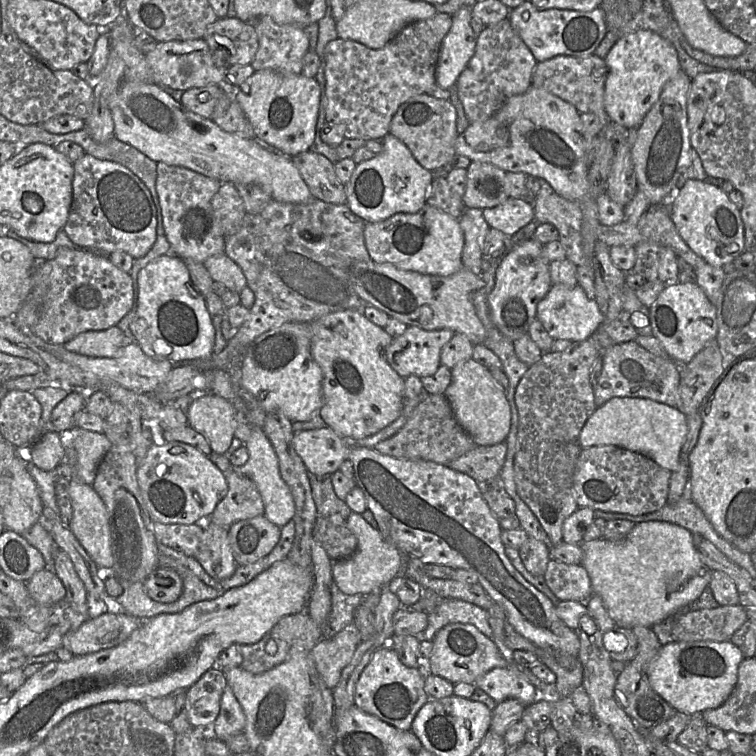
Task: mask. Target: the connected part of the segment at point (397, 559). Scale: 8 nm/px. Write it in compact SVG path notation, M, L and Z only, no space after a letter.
M351 512L346 526L357 538L357 549L346 559L332 563L332 578L337 587L345 594L364 596L378 593L382 587L403 572L403 559L400 551L382 533L373 528L361 514Z

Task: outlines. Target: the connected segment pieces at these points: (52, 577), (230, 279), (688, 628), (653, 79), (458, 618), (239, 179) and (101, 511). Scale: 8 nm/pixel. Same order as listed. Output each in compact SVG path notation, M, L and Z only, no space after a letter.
M51 569L35 572L25 583L31 598L40 605L52 606L64 600L65 587Z
M226 253L211 256L203 264L212 279L223 283L229 290L241 293L247 286L247 280L242 269Z
M740 604L690 611L672 627L672 641L727 641L748 620Z
M637 31L621 37L604 58L608 67L604 108L610 121L636 129L659 98L664 86L681 70L673 45L653 31Z
M451 598L441 600L440 604L428 613L426 629L415 637L419 641L432 641L436 633L450 623L471 624L488 638L493 638L485 609L463 600Z
M122 80L109 106L115 137L155 162L185 167L221 183L258 185L272 200L279 202L306 203L314 198L292 157L267 147L257 139L223 130L212 119L186 109L157 84Z
M71 447L66 450L61 462L61 476L69 480L69 495L72 506L72 519L69 528L98 566L98 575L105 581L111 574L113 554L111 549L111 531L106 506L92 486L84 483L77 474L77 462Z

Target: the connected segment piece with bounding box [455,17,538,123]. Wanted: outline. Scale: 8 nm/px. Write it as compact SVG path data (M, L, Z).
M509 17L485 27L478 36L473 57L455 84L455 91L469 122L486 121L509 98L525 93L532 86L532 76L537 63L528 46L513 29Z

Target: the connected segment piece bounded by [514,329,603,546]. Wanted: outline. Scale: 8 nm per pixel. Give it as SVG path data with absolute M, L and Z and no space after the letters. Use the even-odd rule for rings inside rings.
M598 331L595 332L586 340L581 342L572 342L572 344L564 351L560 352L547 352L543 353L540 360L534 363L522 377L518 384L515 401L519 414L518 422L518 437L517 437L517 450L514 459L514 480L516 489L520 498L527 504L534 515L537 517L539 523L547 533L553 546L562 542L562 526L566 518L568 518L579 507L576 503L573 492L573 475L575 470L576 461L583 449L579 444L579 436L582 428L584 427L588 418L595 412L596 405L594 401L593 386L590 382L590 372L595 359L603 352L600 344L598 343Z

